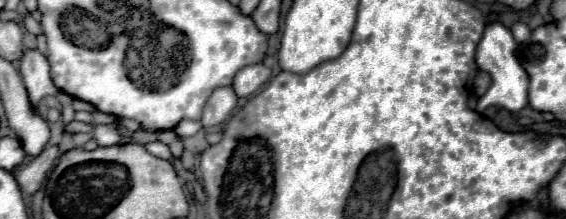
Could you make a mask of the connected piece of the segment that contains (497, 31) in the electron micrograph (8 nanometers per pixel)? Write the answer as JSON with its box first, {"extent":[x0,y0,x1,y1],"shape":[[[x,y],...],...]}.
{"extent":[476,22,529,113],"shape":[[[495,22],[485,28],[485,34],[477,46],[477,64],[481,70],[491,74],[493,84],[487,90],[487,94],[478,100],[476,111],[479,113],[484,112],[489,106],[501,106],[509,112],[521,112],[529,104],[529,98],[527,98],[529,76],[527,76],[525,68],[519,64],[519,58],[515,56],[515,52],[517,52],[517,42],[503,24]]]}

